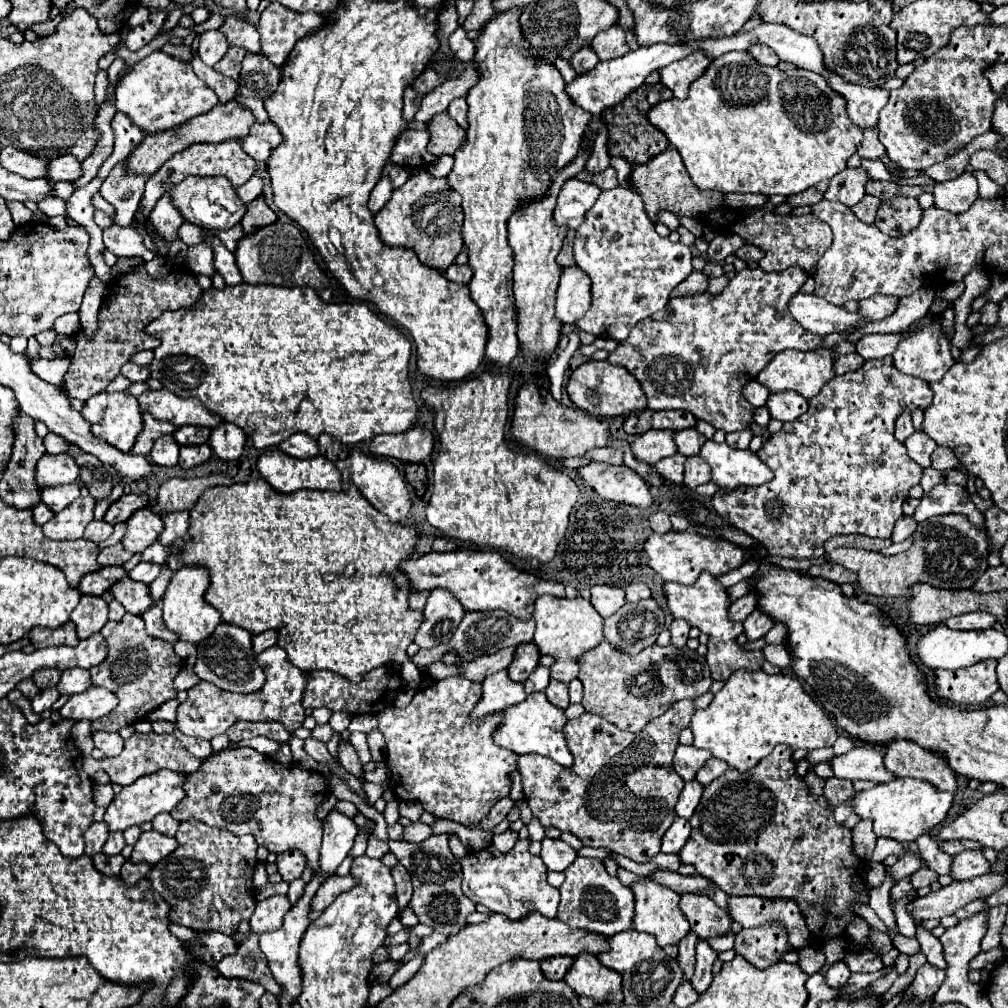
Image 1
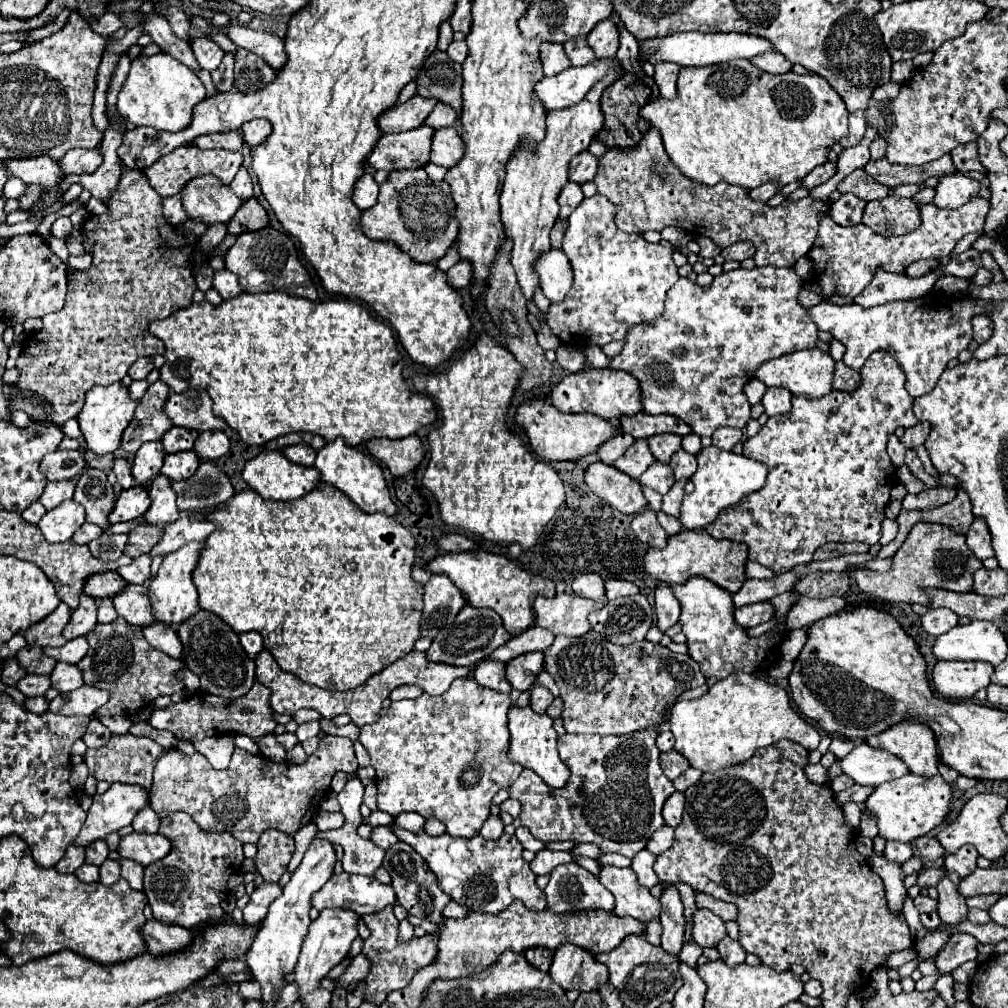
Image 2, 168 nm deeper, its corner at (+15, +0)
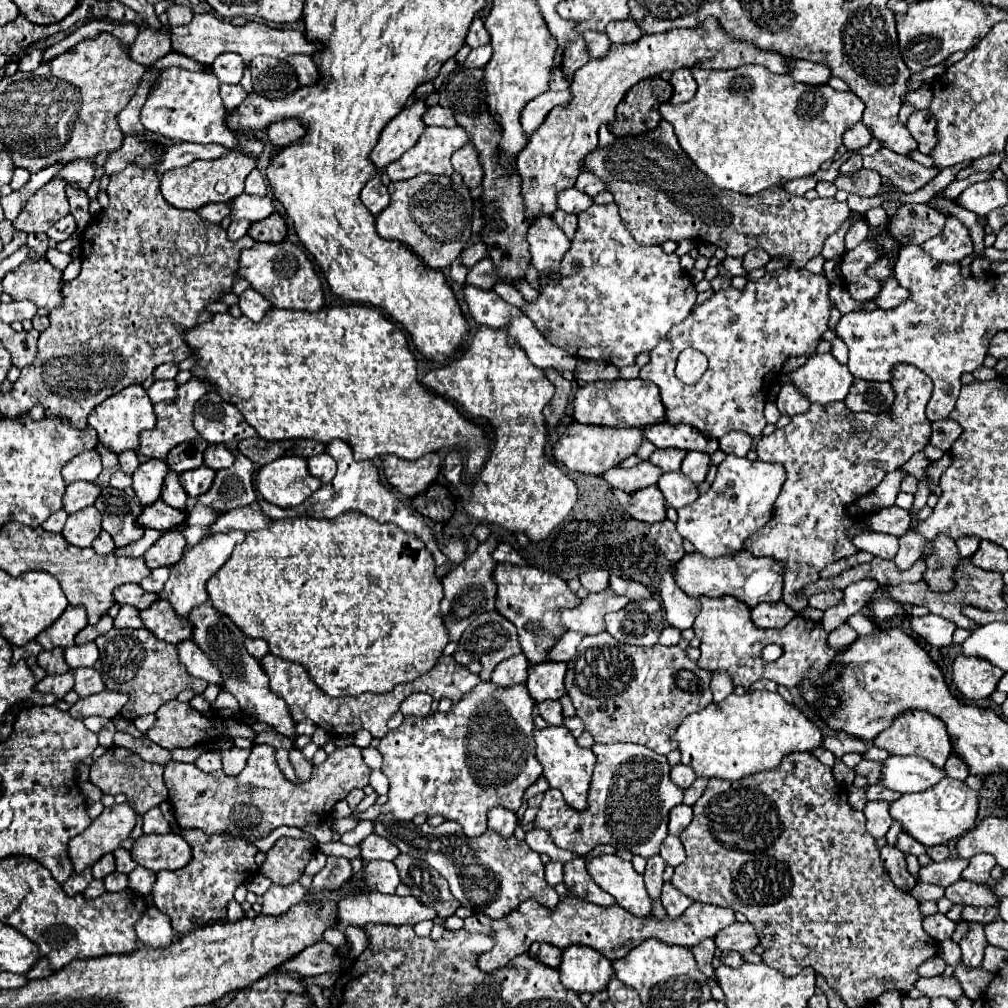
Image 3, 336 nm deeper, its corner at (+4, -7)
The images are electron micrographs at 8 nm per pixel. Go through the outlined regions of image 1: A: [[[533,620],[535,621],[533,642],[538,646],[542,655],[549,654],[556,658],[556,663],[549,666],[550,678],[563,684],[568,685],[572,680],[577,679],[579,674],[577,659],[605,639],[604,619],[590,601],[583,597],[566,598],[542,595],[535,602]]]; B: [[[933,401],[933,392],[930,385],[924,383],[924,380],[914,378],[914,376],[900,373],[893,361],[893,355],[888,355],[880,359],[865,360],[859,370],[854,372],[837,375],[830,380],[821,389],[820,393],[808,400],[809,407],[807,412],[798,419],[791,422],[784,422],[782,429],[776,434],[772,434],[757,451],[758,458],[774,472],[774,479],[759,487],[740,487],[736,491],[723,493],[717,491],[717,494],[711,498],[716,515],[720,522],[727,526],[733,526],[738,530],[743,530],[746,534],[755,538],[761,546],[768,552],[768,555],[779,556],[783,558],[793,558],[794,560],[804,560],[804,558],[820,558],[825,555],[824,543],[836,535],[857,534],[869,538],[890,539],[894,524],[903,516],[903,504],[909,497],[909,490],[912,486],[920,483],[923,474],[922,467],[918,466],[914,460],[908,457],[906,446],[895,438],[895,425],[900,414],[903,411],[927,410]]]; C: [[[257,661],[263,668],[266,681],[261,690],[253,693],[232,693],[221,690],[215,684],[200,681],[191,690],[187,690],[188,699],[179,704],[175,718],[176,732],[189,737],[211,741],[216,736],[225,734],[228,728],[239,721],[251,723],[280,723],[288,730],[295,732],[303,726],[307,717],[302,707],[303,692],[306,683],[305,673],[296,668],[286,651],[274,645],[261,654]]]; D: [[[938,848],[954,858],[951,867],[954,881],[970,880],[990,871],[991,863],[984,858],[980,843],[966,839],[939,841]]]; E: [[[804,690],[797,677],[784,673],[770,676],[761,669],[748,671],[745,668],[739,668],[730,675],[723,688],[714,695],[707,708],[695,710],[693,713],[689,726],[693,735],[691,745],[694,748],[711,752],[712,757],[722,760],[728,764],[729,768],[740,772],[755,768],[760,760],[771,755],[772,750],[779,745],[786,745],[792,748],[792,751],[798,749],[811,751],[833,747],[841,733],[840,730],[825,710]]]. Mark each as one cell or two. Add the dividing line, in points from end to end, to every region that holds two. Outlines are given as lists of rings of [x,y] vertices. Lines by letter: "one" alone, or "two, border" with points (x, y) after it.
A: one
B: one
C: one
D: two, border (980, 849), (964, 849), (953, 857)
E: one

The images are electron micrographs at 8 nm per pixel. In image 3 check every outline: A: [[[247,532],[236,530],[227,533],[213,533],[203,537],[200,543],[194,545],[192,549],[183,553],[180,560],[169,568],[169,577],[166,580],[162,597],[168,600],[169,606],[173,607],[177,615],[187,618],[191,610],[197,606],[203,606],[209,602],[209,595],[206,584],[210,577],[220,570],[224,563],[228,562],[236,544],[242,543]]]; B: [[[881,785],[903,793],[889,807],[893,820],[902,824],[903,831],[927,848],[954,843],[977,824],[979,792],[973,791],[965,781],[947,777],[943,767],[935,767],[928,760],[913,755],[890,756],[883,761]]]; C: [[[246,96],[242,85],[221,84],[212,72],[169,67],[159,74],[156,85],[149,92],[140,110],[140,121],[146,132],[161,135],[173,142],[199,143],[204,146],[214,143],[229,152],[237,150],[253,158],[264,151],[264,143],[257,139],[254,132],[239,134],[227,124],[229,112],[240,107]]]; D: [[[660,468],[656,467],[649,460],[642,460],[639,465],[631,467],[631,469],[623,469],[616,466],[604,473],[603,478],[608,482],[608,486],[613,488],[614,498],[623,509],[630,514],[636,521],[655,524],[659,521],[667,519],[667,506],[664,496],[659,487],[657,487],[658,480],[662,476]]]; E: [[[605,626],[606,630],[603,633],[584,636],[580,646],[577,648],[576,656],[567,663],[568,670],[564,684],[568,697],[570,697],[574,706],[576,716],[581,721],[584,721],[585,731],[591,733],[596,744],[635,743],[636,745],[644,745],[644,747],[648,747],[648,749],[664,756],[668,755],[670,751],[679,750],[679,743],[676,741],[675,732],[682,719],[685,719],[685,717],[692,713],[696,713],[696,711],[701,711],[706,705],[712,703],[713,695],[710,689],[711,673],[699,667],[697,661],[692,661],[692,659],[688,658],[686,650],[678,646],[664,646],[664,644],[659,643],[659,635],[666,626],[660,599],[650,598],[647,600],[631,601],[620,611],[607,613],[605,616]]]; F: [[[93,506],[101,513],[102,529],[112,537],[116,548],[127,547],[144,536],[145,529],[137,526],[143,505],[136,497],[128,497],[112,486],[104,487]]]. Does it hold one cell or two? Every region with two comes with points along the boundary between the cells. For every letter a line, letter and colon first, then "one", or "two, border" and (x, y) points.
A: one
B: two, border (946, 776), (926, 790), (905, 792), (903, 794)
C: two, border (221, 84), (218, 87), (221, 101), (229, 111)
D: two, border (656, 485), (652, 484), (632, 492), (625, 492), (619, 489), (613, 490)
E: two, border (605, 631), (615, 639), (628, 644), (650, 646), (656, 642), (658, 643)
F: one

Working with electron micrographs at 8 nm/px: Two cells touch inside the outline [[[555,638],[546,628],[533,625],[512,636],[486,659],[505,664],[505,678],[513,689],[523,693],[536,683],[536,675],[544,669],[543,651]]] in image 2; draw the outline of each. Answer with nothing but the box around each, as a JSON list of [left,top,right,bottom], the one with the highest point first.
[[486,625,555,664],[505,651,543,693]]

